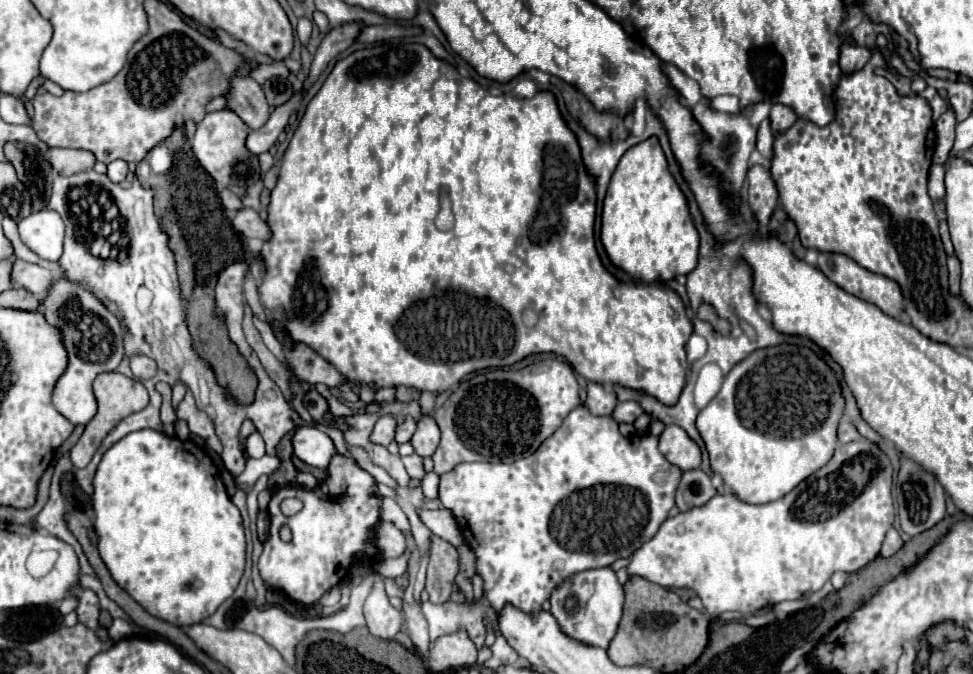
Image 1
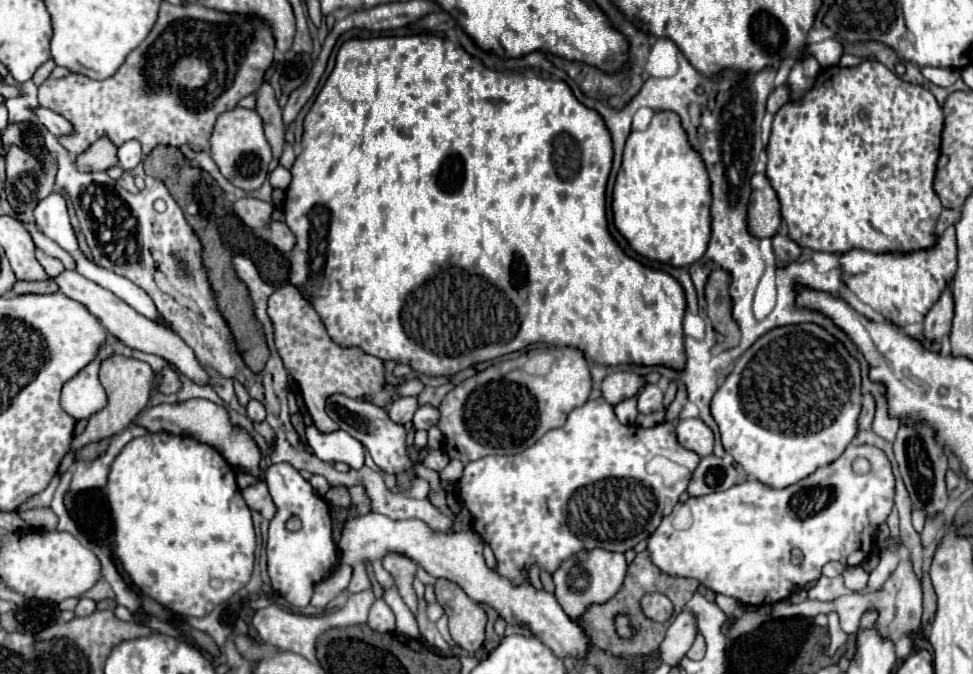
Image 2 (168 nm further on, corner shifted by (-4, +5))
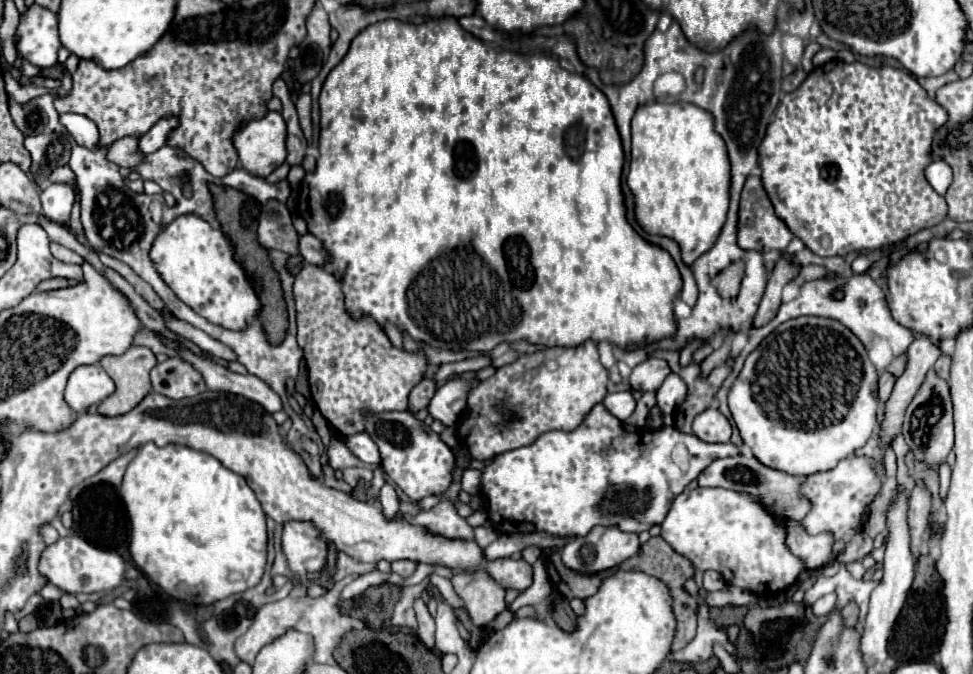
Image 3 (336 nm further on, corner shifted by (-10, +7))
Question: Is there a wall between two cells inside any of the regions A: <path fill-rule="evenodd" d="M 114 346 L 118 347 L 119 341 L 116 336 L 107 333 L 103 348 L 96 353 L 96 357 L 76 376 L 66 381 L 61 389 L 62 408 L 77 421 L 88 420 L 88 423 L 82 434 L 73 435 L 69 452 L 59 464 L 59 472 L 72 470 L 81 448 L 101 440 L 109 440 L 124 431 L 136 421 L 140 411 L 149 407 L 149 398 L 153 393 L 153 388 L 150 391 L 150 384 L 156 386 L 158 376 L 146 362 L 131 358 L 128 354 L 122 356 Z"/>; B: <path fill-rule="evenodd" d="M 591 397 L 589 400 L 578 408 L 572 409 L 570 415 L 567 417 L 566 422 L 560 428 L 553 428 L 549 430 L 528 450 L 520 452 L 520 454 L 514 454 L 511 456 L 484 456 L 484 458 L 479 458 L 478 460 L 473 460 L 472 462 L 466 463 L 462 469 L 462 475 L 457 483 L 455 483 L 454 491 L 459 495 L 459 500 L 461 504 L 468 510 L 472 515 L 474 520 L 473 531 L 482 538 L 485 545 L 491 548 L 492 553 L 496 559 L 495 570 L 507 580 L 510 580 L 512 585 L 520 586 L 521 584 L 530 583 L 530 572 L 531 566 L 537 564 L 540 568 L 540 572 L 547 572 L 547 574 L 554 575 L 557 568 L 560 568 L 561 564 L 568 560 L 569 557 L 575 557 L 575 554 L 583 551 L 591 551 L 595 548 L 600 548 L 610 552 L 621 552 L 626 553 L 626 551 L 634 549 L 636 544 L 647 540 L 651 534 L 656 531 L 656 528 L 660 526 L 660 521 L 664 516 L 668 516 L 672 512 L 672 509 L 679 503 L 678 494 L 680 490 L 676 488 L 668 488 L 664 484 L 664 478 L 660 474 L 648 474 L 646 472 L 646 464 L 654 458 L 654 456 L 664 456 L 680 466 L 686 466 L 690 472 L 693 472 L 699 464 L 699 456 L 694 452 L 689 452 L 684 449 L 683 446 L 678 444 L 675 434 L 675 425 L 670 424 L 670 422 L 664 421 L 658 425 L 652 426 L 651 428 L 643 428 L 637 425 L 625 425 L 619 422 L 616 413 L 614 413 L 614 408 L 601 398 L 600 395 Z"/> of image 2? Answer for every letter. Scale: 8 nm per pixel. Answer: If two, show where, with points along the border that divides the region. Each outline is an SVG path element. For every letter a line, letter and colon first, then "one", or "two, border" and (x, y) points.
A: two, border (117, 351), (98, 368), (98, 380), (106, 394), (106, 402), (87, 419)
B: one

